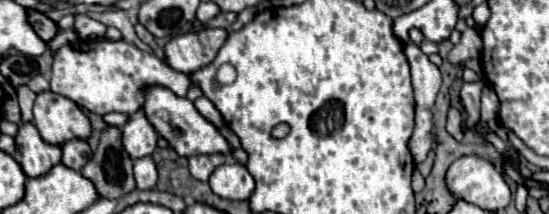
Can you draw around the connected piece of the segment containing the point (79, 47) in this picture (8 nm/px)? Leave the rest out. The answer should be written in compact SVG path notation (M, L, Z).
M104 38L80 40L76 44L62 46L54 56L52 78L50 78L52 92L70 98L80 108L96 112L100 116L108 112L124 112L124 114L138 112L144 104L142 88L152 84L166 86L174 94L186 96L190 88L190 76L178 70L170 70L170 66L166 66L154 54L142 52L134 44L128 44L124 40L108 42Z

